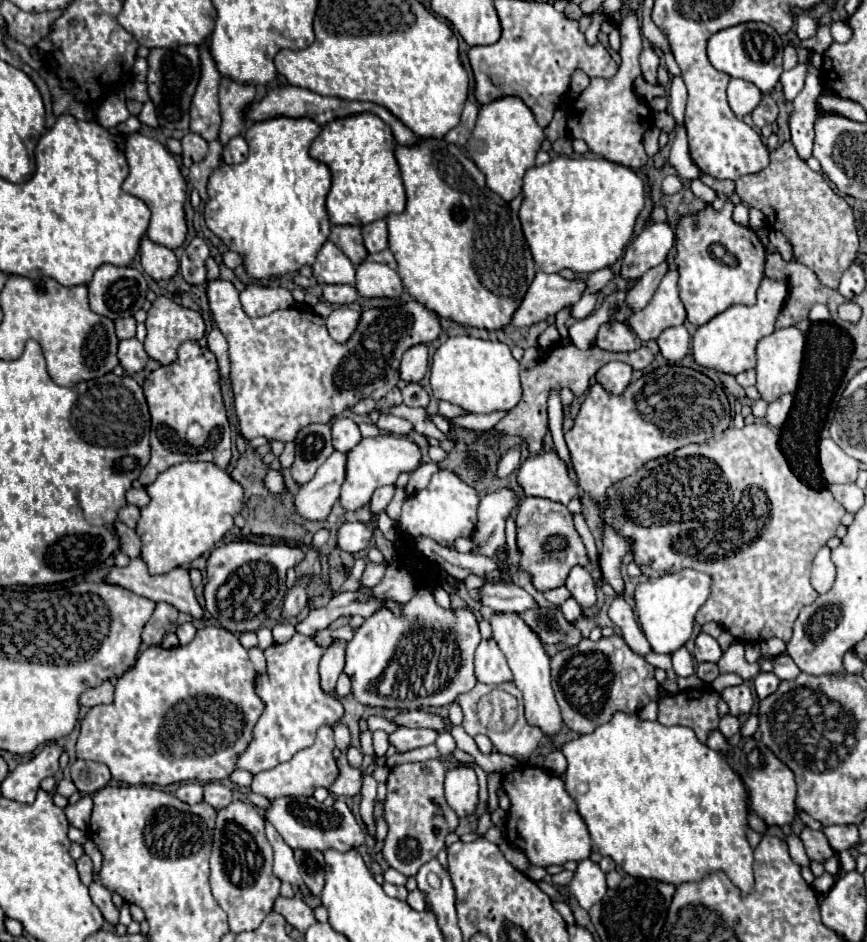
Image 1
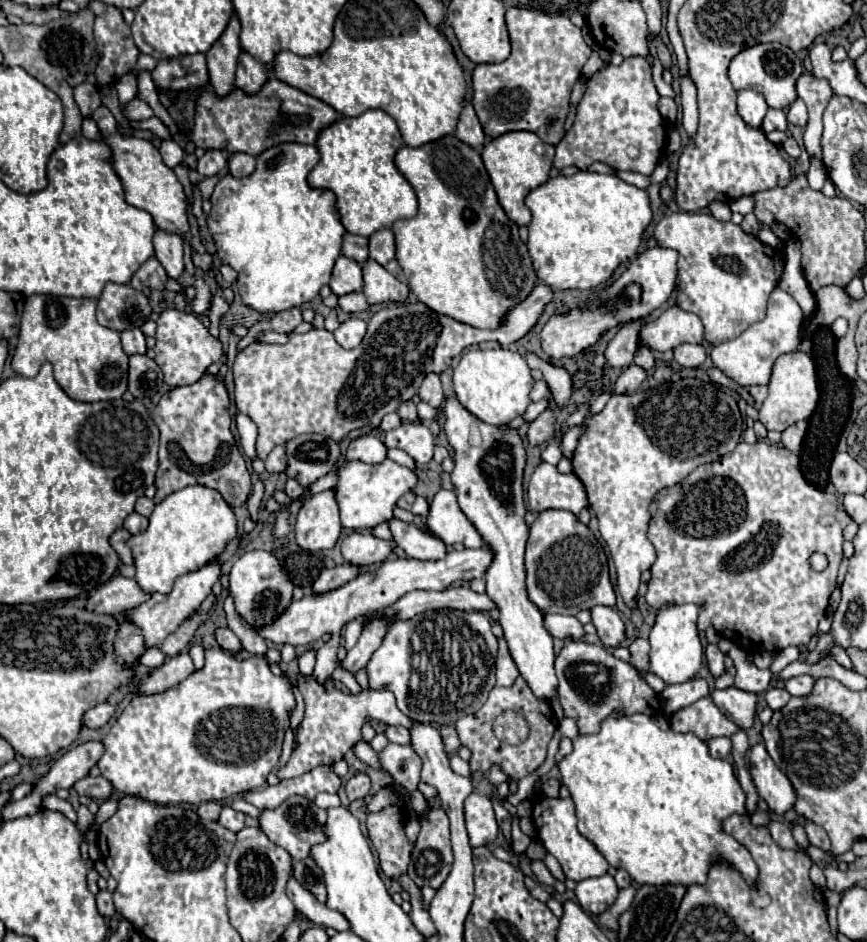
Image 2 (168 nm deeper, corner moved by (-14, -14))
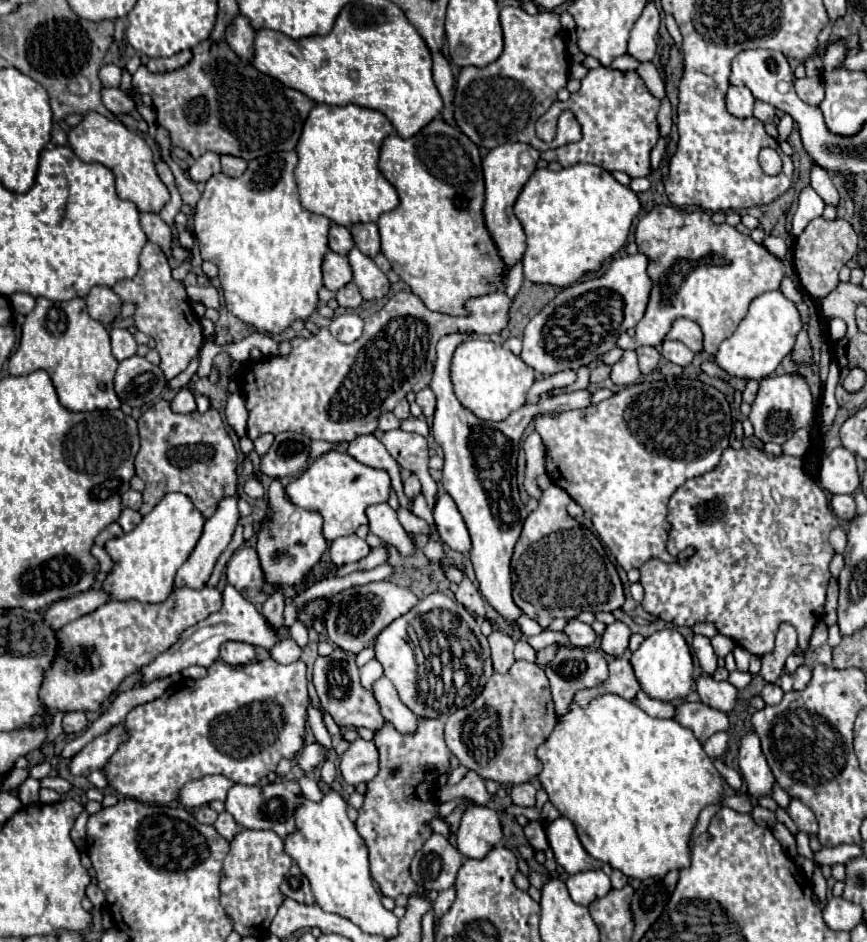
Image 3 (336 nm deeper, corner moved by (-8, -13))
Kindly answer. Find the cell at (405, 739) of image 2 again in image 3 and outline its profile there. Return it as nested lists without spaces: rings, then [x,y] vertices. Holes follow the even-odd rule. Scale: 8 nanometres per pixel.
[[[334,649],[330,657],[318,657],[314,663],[314,687],[320,697],[320,707],[326,709],[334,721],[340,727],[368,727],[374,733],[380,731],[386,723],[386,719],[380,713],[380,707],[376,707],[376,701],[372,695],[362,689],[360,677],[358,677],[358,667],[354,663],[354,655],[346,653],[342,649]]]

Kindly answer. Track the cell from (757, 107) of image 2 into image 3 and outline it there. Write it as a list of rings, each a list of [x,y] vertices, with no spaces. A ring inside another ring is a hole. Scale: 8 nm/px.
[[[730,87],[726,93],[726,107],[734,117],[746,119],[752,117],[754,109],[754,95],[750,93],[748,87]]]

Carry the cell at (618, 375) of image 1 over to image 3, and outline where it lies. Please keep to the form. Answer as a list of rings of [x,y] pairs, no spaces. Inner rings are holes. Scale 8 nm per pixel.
[[[624,351],[622,359],[612,365],[612,373],[610,373],[610,379],[620,385],[620,387],[626,387],[626,385],[632,385],[638,377],[640,377],[640,369],[638,369],[638,361],[636,361],[636,353],[634,351]]]

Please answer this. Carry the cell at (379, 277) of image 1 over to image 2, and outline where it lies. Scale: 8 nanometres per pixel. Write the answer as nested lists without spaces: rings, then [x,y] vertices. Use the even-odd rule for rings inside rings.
[[[368,258],[362,264],[364,274],[364,296],[368,304],[382,304],[382,302],[404,302],[408,298],[408,286],[386,272],[378,262]]]

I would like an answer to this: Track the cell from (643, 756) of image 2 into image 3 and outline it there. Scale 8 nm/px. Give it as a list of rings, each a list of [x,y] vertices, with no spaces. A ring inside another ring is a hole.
[[[600,695],[586,709],[580,709],[578,705],[572,703],[570,711],[564,717],[560,717],[560,723],[556,725],[554,733],[548,737],[548,741],[544,741],[544,745],[540,745],[536,755],[540,757],[540,761],[544,765],[542,773],[538,775],[542,787],[548,791],[548,797],[558,807],[560,815],[568,817],[574,823],[578,839],[582,841],[584,849],[594,859],[600,859],[602,863],[608,863],[612,869],[618,869],[626,877],[634,877],[634,879],[664,877],[672,869],[686,869],[686,867],[690,867],[690,839],[692,839],[692,831],[696,827],[700,811],[704,807],[708,807],[708,805],[720,805],[724,801],[724,797],[722,797],[722,791],[724,791],[722,789],[722,777],[716,771],[712,759],[704,753],[702,743],[694,737],[694,733],[690,729],[682,727],[680,723],[676,723],[674,719],[650,717],[636,703],[626,701],[620,695]]]

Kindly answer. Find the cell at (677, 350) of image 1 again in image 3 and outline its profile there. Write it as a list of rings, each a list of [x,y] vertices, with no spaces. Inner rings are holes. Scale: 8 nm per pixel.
[[[664,341],[662,345],[662,357],[670,363],[676,363],[676,365],[690,365],[692,359],[694,359],[694,353],[680,341]]]

